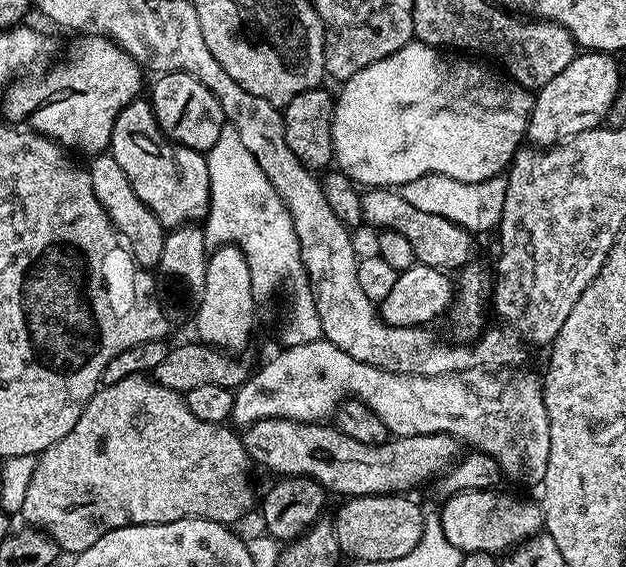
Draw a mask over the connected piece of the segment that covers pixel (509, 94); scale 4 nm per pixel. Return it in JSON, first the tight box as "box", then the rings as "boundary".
{"box":[331,40,535,188],"boundary":[[[412,40],[401,48],[397,48],[397,52],[361,68],[361,72],[357,72],[340,85],[343,87],[340,88],[339,94],[337,90],[333,124],[331,125],[334,165],[363,188],[403,188],[408,182],[417,180],[425,174],[444,174],[453,180],[462,182],[480,182],[502,175],[510,167],[515,151],[520,149],[519,137],[522,139],[527,133],[527,121],[531,118],[535,99],[532,91],[527,87],[510,80],[505,81],[502,73],[494,74],[493,71],[486,70],[479,62],[482,61],[471,56],[464,56],[459,52],[444,52],[438,46],[427,46],[424,42]]]}

